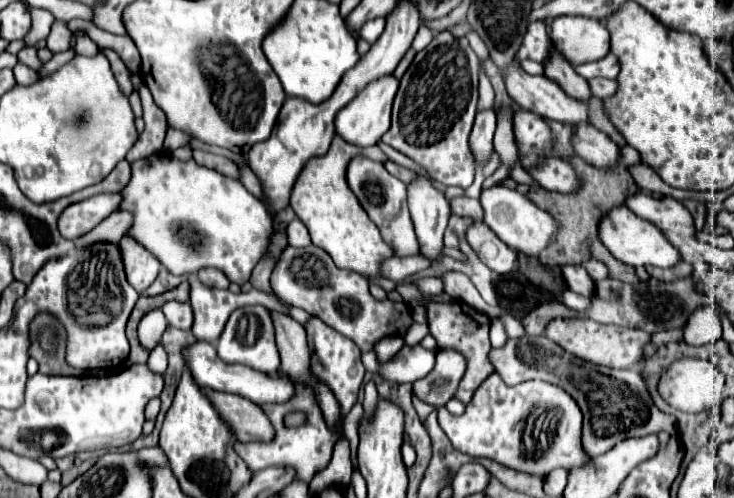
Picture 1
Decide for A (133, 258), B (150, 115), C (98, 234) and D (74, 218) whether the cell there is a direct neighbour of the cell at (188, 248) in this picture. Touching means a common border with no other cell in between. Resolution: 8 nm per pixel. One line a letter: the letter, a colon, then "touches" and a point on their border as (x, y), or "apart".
A: touches (147, 249)
B: touches (146, 157)
C: touches (133, 218)
D: touches (122, 200)

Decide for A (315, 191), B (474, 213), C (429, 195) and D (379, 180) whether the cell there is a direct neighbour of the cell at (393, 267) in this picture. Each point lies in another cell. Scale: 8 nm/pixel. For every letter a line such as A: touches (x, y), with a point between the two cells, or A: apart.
A: touches (382, 263)
B: apart
C: touches (425, 258)
D: touches (406, 256)

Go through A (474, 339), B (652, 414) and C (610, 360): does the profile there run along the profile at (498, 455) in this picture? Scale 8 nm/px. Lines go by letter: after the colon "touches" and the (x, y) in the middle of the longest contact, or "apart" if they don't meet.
A: touches (478, 387)
B: touches (560, 388)
C: apart

